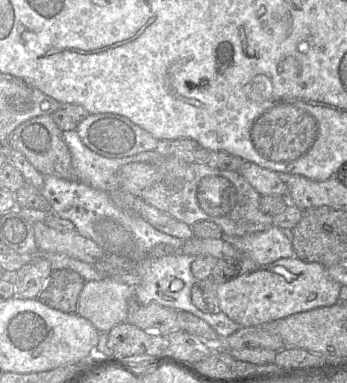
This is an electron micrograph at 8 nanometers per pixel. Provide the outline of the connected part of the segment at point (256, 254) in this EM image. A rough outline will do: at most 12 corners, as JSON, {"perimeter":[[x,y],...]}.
{"perimeter":[[276,226],[221,239],[239,251],[241,273],[295,256]]}

